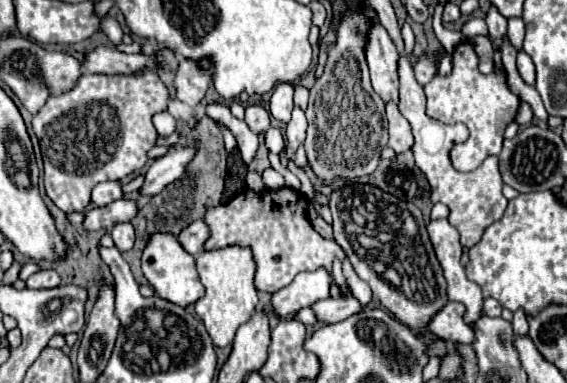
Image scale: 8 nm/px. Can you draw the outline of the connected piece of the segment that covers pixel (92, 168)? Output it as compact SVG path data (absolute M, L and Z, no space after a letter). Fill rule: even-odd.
M143 68L135 74L81 74L77 84L59 96L51 96L45 106L33 116L33 132L39 138L41 154L45 162L45 190L47 196L61 210L71 210L71 204L81 204L79 210L85 210L91 200L91 190L99 182L123 180L125 176L141 170L147 164L147 152L157 142L157 130L151 118L157 112L167 110L169 90L161 82L155 70Z

